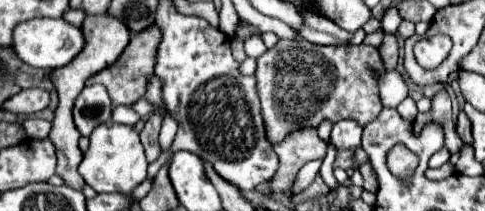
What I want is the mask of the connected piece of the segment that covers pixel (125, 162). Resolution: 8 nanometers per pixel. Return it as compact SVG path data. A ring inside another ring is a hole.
M101 124L91 134L91 146L83 154L83 162L79 164L79 174L95 192L133 192L147 176L147 160L143 152L143 144L139 134L131 126L123 124Z

